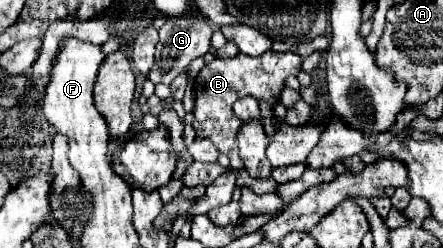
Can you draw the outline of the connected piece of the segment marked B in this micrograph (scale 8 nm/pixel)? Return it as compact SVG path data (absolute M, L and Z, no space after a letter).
M269 50L257 58L237 54L235 58L217 58L211 64L205 64L203 70L195 78L195 130L197 138L209 138L219 152L223 152L229 158L233 156L235 164L236 155L239 156L239 150L236 142L238 127L242 121L233 112L235 98L245 98L253 96L259 102L269 102L277 104L281 100L281 92L285 88L287 76L297 76L301 70L301 58L295 52L275 52Z

